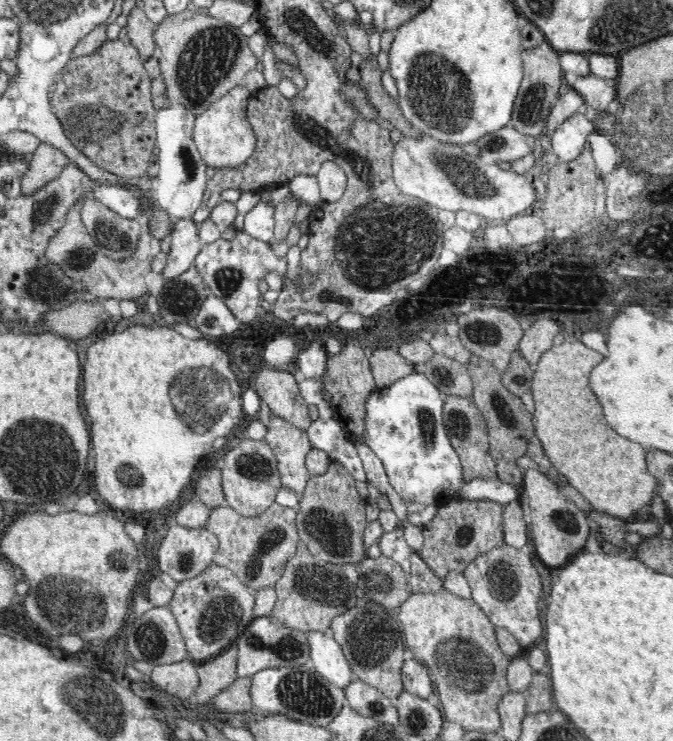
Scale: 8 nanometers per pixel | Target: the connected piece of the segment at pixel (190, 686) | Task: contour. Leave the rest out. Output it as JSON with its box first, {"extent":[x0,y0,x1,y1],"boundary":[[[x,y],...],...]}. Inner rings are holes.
{"extent":[151,659,199,702],"boundary":[[[182,659],[162,666],[152,666],[151,679],[157,688],[194,702],[193,692],[199,685],[199,676],[194,661]]]}

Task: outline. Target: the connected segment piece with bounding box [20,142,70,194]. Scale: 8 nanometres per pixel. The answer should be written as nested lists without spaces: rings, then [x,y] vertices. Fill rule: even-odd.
[[[41,142],[33,154],[29,170],[20,179],[21,193],[24,194],[42,186],[50,178],[54,178],[54,174],[58,174],[58,170],[62,170],[62,166],[70,164],[68,156],[52,144]]]

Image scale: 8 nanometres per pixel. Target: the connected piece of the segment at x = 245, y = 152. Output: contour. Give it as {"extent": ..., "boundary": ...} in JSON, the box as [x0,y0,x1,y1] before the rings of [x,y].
{"extent":[192,83,255,169],"boundary":[[[236,83],[224,98],[211,104],[206,111],[200,112],[195,118],[196,123],[192,134],[194,144],[198,147],[198,153],[202,155],[202,161],[206,167],[213,169],[235,169],[246,163],[254,154],[255,135],[246,119],[248,112],[248,98],[251,92],[245,84]]]}

